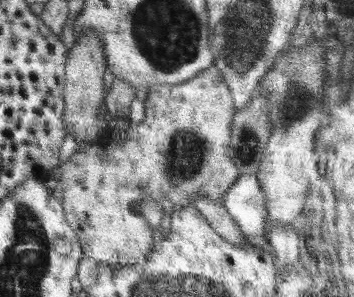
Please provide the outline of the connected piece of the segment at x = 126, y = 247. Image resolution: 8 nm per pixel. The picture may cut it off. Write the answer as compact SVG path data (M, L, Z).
M213 65L207 70L201 71L197 76L190 78L189 80L175 85L160 84L151 86L147 94L146 101L144 102L145 116L143 121L139 125L129 124L127 133L129 130L129 140L125 140L125 144L105 144L105 146L88 146L87 148L79 148L75 153L68 158L61 167L59 167L56 177L59 183L62 185L63 201L62 209L69 226L75 231L78 241L81 243L84 256L92 258L93 260L106 264L105 266L121 268L126 265L132 265L135 263L145 263L152 248L154 246L154 240L156 236L147 224L147 220L144 215L139 211L141 202L145 199L153 199L157 202L162 200L169 200L175 205L175 208L181 208L187 205L192 205L192 200L195 197L209 197L216 203L222 205L222 198L224 194L231 188L231 185L240 177L239 171L232 159L232 147L231 147L231 129L230 124L232 116L236 111L234 100L231 96L231 91L227 86L227 83L222 77L221 71Z

